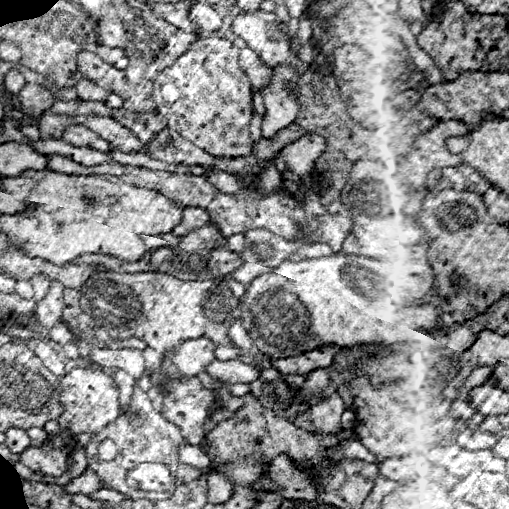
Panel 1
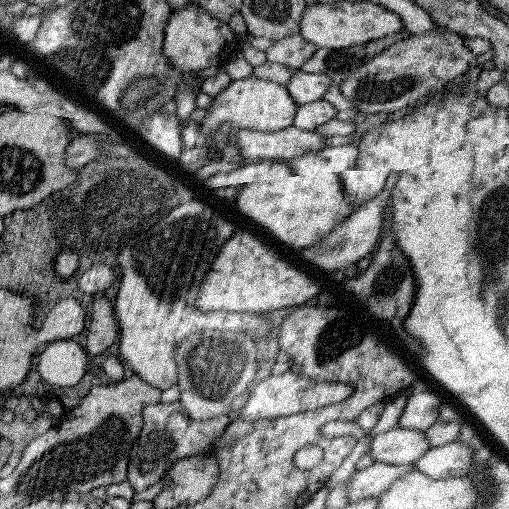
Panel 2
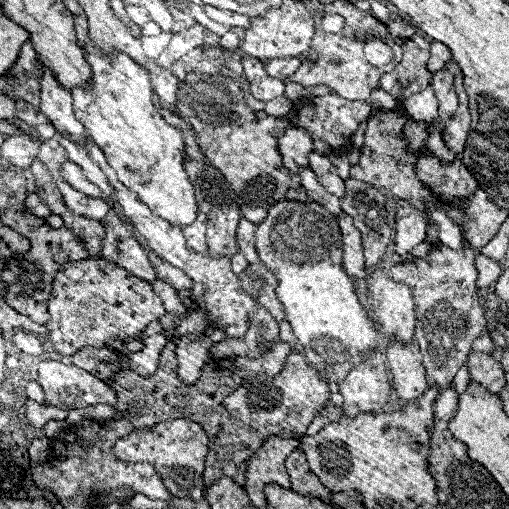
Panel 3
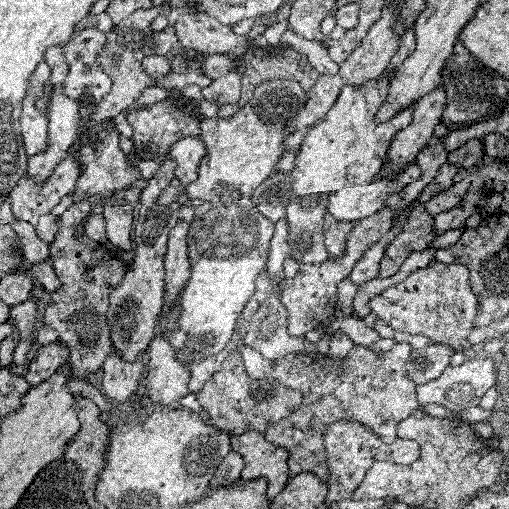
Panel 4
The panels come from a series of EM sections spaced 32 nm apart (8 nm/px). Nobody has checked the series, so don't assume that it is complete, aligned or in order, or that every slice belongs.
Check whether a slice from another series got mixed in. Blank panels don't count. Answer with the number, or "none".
2

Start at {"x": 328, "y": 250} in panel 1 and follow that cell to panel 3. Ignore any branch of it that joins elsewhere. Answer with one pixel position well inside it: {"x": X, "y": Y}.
{"x": 256, "y": 281}

